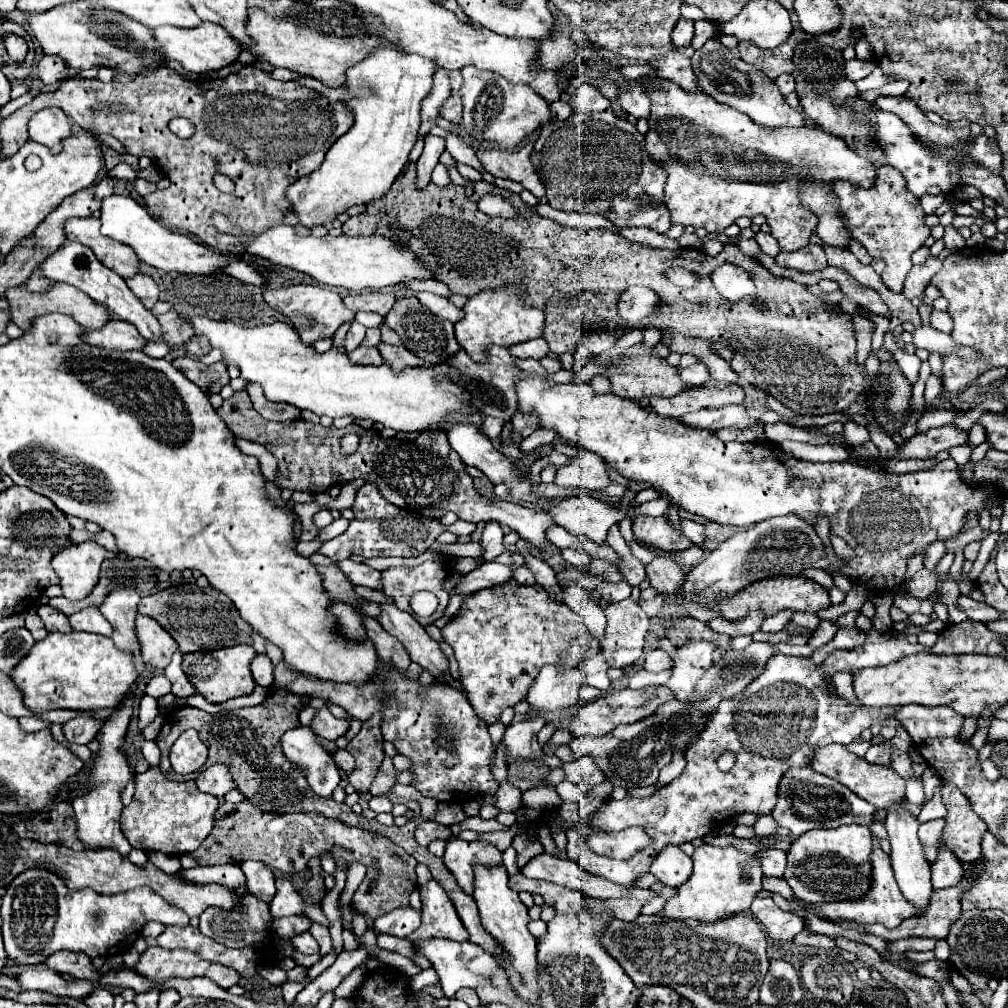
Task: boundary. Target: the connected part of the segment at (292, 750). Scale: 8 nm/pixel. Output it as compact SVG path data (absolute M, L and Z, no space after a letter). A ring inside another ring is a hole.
M297 727L297 729L291 729L287 731L283 737L281 737L281 743L283 743L283 751L285 751L285 757L291 759L291 763L299 765L313 789L315 795L319 797L331 797L333 789L339 785L339 769L333 761L331 755L325 753L325 749L315 741L315 733L311 731L311 727Z

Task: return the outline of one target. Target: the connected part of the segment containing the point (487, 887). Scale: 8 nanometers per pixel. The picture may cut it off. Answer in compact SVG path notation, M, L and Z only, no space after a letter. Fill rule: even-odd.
M473 865L473 873L475 873L475 881L473 881L473 899L479 907L479 917L483 927L499 941L499 945L503 947L503 951L509 955L507 959L499 959L501 967L505 967L511 985L515 987L515 991L519 993L519 997L533 1001L539 1005L539 985L537 985L537 939L529 933L527 923L529 923L529 915L527 915L527 907L521 903L521 899L517 897L515 891L511 891L507 887L507 869L505 865L495 865L495 867L483 867L483 865Z

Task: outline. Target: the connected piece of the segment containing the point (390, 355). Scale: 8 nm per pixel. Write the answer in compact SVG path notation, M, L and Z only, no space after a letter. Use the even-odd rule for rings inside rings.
M379 343L377 349L383 355L383 359L389 361L393 365L393 369L397 369L397 371L405 369L407 365L409 367L421 365L421 361L411 351L407 351L405 347L395 347L395 345L387 345L387 343Z

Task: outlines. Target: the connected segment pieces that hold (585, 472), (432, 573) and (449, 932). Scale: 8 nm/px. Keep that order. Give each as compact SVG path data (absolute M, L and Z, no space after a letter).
M579 449L579 455L569 459L569 463L557 471L555 483L563 487L605 489L607 485L611 485L609 465L597 453Z
M425 561L423 565L417 565L417 567L393 567L393 569L383 571L383 587L385 587L385 593L389 595L389 599L393 599L393 603L401 611L407 611L407 613L411 613L409 599L417 591L435 593L439 599L437 611L427 619L417 617L417 621L425 627L425 625L435 623L443 615L443 611L449 603L449 593L441 587L445 577L447 577L447 567L443 563Z
M433 879L425 887L421 887L421 901L423 901L423 923L417 931L413 931L407 939L429 939L429 937L441 937L451 941L467 941L469 933L465 931L461 919L457 919L457 913L453 911L451 899L445 895L443 887Z

